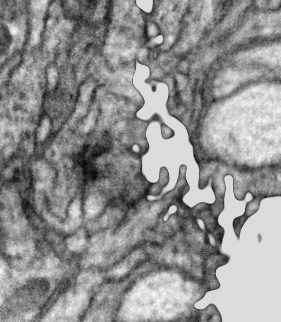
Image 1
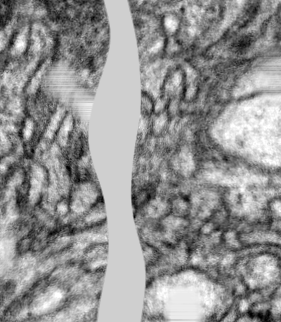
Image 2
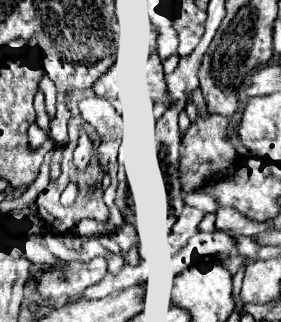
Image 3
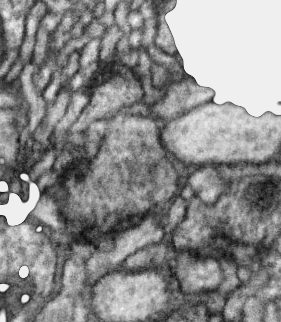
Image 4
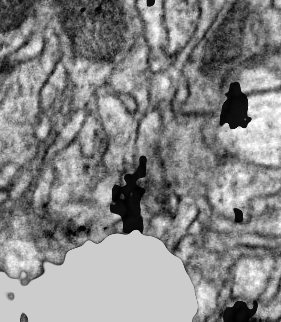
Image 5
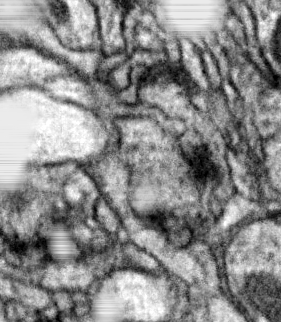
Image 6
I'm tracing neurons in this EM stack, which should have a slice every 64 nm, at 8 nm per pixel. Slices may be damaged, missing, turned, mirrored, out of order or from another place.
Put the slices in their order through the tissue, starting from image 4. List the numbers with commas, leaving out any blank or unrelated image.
4, 6, 1, 2, 5, 3

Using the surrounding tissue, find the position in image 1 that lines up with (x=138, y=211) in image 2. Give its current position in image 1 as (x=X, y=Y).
(x=130, y=210)

